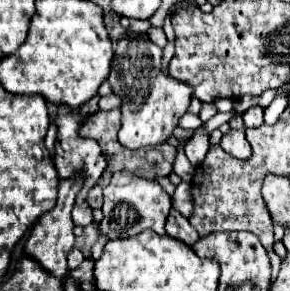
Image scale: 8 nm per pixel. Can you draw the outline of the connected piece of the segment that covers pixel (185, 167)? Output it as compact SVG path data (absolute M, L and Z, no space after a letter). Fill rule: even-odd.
M179 143L177 156L173 163L173 172L178 174L178 176L181 177L182 180L186 180L186 182L192 181L195 167L187 159L184 153L184 145L182 143Z

